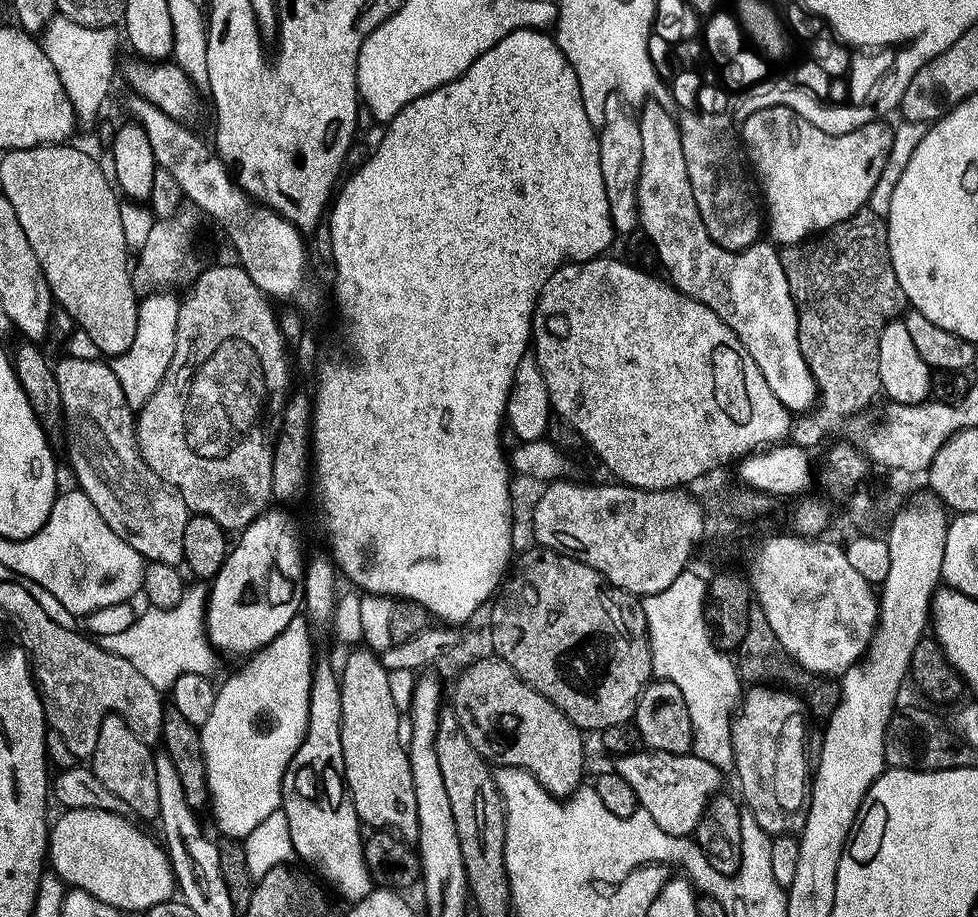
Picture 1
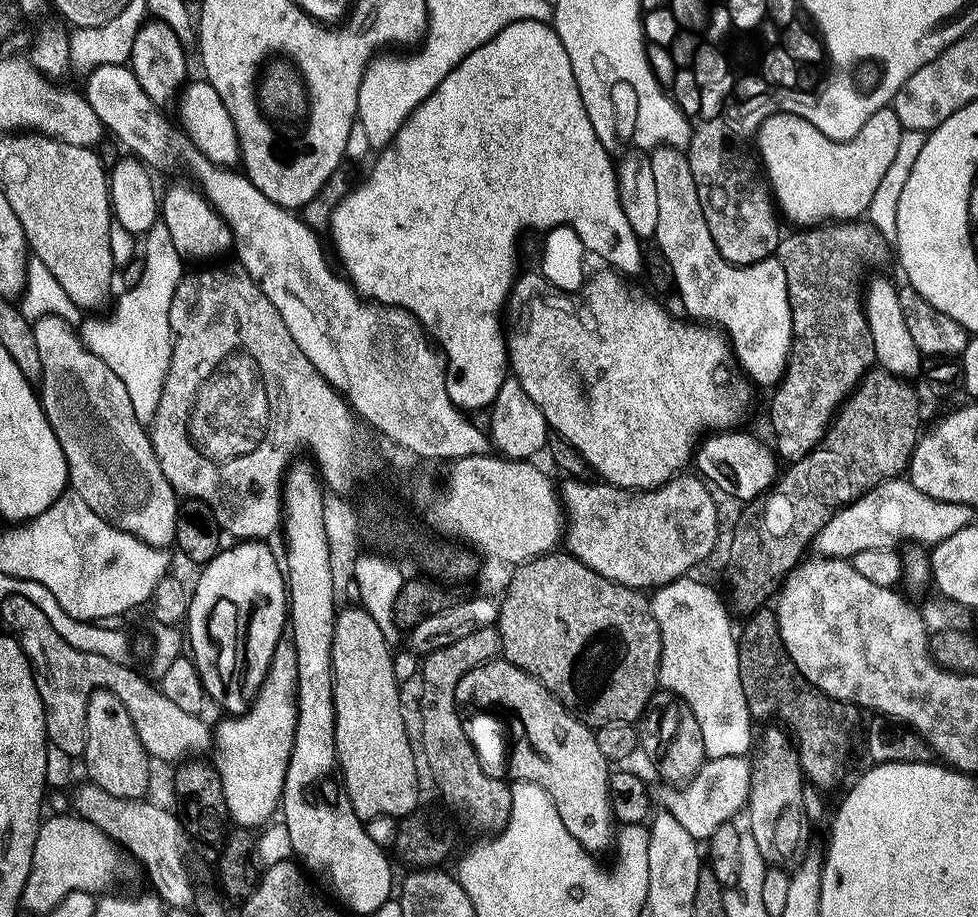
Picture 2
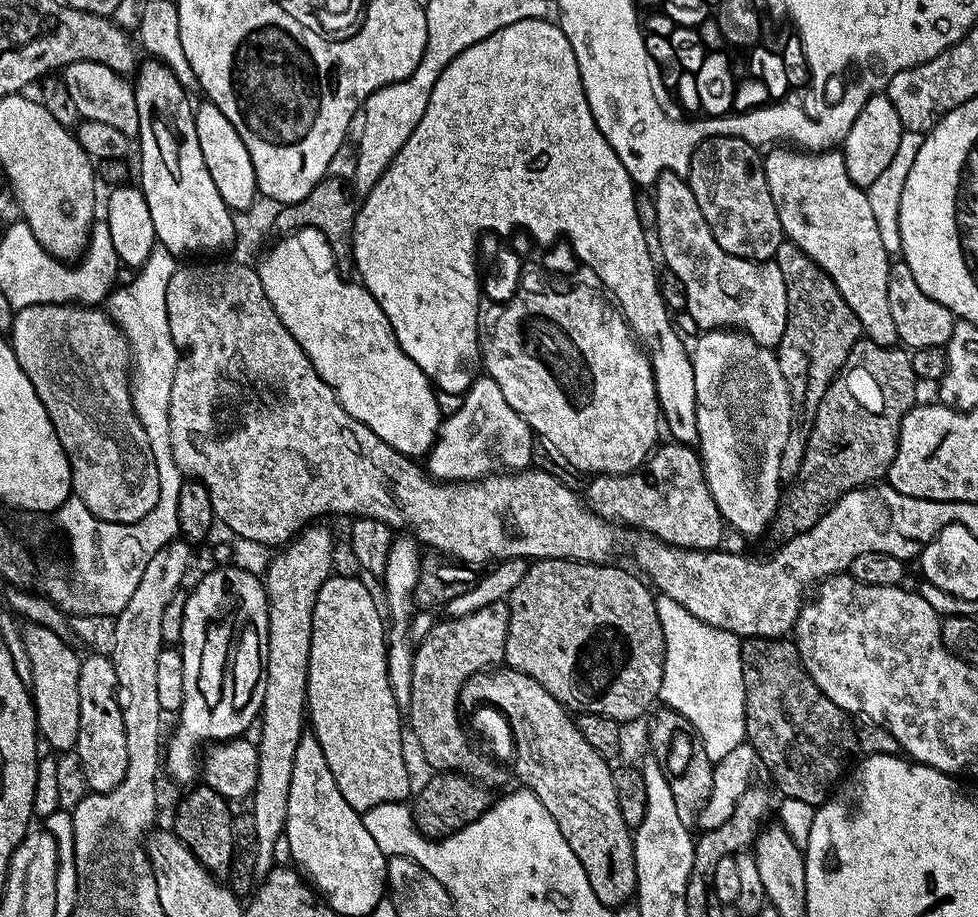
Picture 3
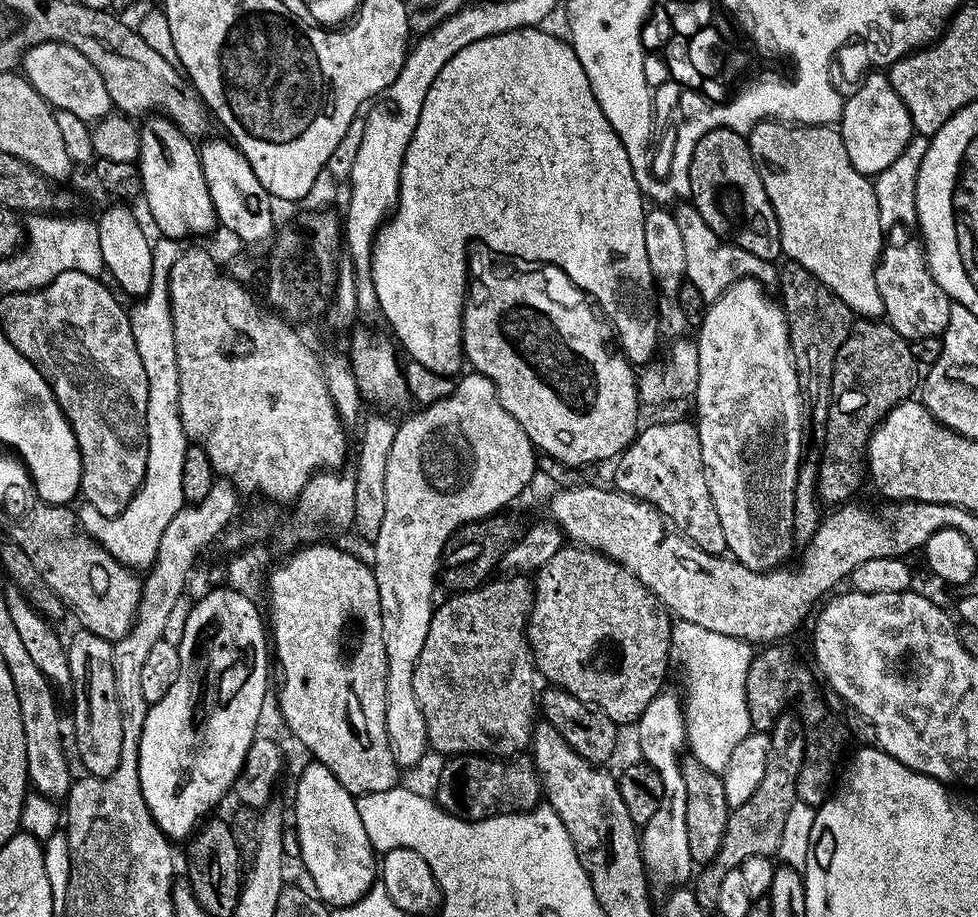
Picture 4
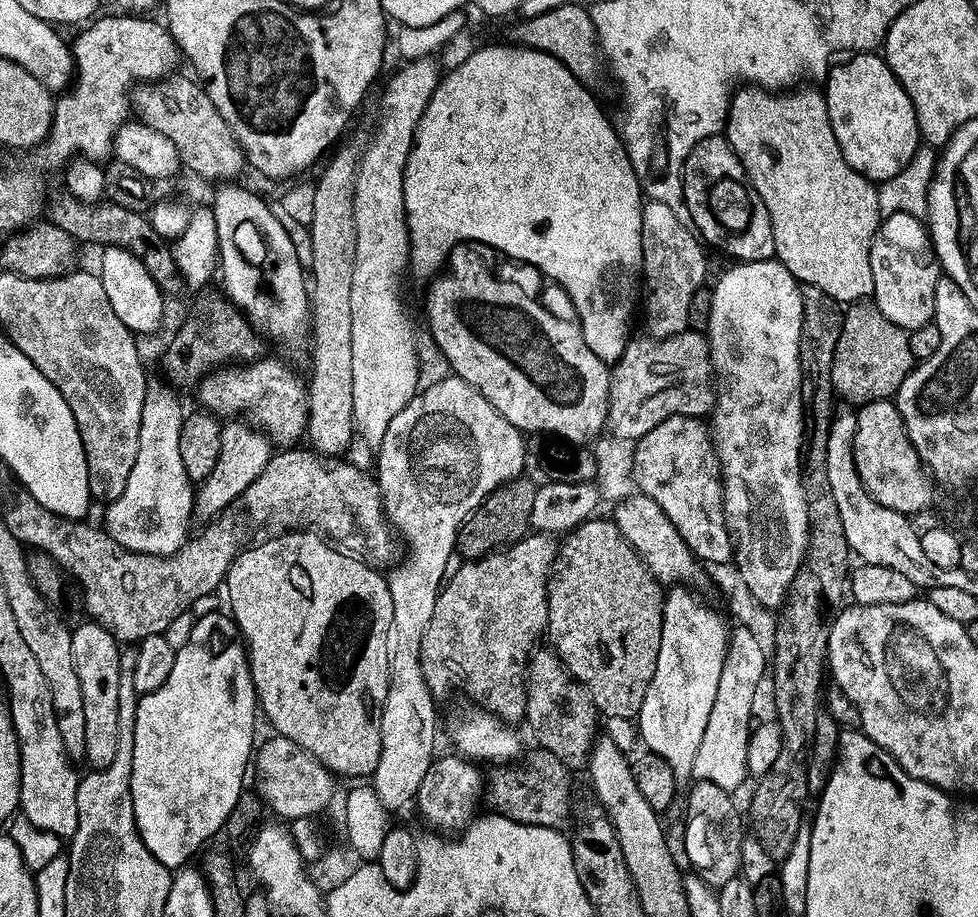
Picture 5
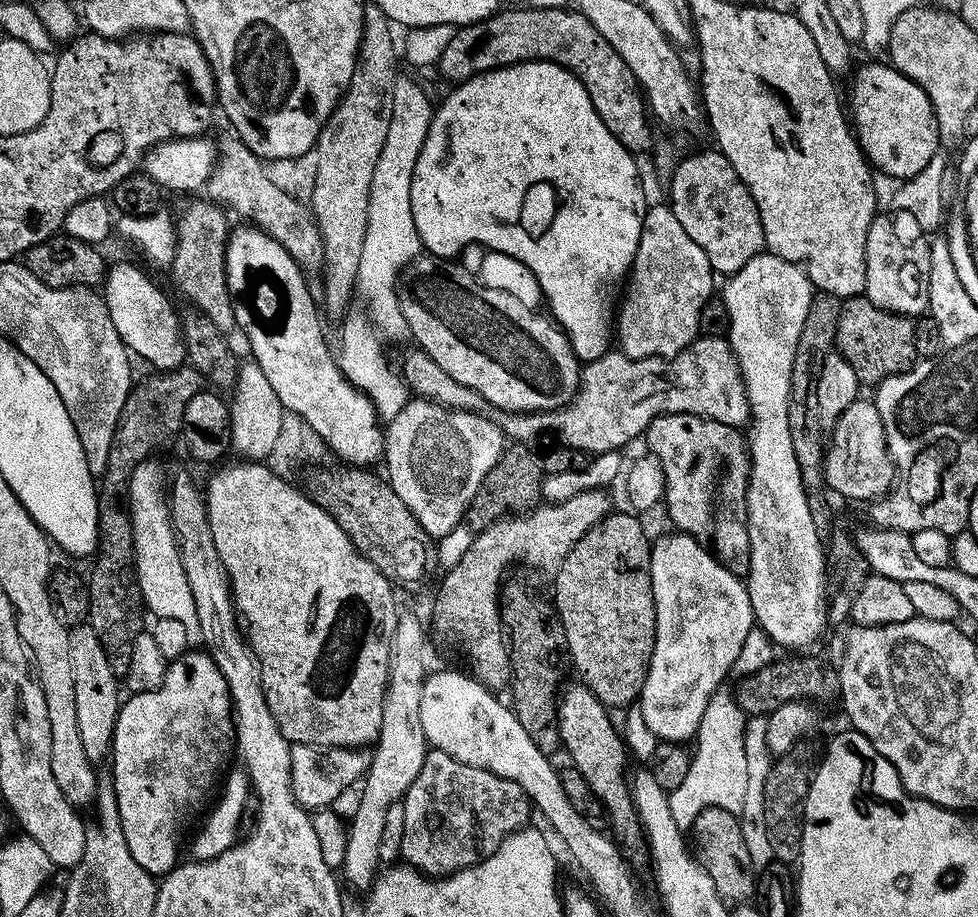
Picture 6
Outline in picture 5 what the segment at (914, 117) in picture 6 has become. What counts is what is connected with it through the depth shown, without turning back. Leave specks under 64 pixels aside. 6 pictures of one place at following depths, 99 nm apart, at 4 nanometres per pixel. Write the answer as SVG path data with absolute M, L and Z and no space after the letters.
M864 50L858 56L852 56L845 64L833 63L828 69L826 77L826 99L828 101L828 117L832 120L832 129L838 138L840 148L844 151L844 157L848 159L848 165L858 170L863 176L873 182L883 182L894 178L907 166L912 157L912 152L892 152L895 148L904 148L908 140L904 136L896 136L892 127L912 128L914 124L913 105L910 97L904 92L903 86L896 80L883 55L872 50Z

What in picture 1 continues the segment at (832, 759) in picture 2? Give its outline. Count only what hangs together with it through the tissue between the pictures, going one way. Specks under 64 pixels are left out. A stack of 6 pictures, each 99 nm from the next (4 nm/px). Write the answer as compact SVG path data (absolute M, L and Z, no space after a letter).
M759 606L748 609L746 634L739 648L734 652L734 663L740 679L748 686L783 686L802 694L807 707L820 718L826 718L840 704L840 686L828 678L817 678L813 673L801 668L788 651L778 642L770 621Z

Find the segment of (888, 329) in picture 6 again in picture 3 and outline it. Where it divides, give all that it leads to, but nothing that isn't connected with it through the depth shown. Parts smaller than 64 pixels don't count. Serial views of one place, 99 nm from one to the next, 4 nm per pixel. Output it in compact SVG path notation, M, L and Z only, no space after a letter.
M867 338L856 343L818 406L802 466L794 473L793 480L796 481L789 488L787 485L780 501L775 523L780 524L785 537L791 538L798 532L809 532L843 496L855 488L875 485L887 477L898 450L902 418L906 418L908 411L918 403L916 385L918 379L909 353L903 347L879 344Z

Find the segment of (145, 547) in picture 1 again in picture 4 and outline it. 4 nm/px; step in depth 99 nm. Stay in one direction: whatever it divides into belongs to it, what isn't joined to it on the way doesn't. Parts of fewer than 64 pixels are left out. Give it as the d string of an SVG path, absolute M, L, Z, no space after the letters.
M66 272L45 288L11 293L7 297L8 309L4 312L2 335L37 368L52 387L54 398L78 442L79 495L88 499L85 500L87 507L96 516L111 518L126 510L134 494L144 484L148 461L148 379L146 366L142 366L142 358L134 342L129 309L120 305L121 297L115 291L112 293L102 281L90 274Z

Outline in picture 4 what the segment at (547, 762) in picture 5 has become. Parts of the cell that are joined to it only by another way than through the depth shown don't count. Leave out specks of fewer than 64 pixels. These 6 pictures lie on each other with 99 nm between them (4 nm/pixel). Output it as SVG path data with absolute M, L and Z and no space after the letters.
M472 754L453 760L442 770L441 782L434 797L435 803L453 816L465 820L485 820L491 816L531 812L541 803L540 773L531 755L516 754L504 759L488 754Z

